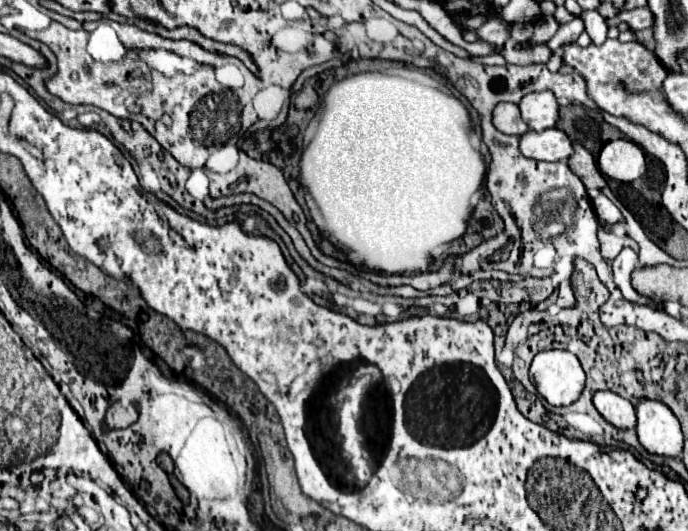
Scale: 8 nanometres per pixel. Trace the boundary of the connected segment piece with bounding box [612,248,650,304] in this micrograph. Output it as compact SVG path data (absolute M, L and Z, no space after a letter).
M624 248L616 258L614 258L614 264L612 264L612 270L614 270L614 282L616 286L620 288L622 296L630 302L638 302L638 304L648 304L650 298L646 296L640 296L632 286L630 286L630 274L632 270L636 268L636 262L638 262L638 254L632 250L632 248Z

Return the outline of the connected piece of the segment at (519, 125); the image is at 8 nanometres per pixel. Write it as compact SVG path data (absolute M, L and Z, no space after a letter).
M500 102L492 112L492 122L504 134L522 136L528 130L526 122L520 118L518 106L512 102Z

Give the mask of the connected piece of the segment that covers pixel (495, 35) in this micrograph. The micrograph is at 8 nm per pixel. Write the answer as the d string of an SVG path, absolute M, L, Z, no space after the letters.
M503 18L492 19L476 30L477 37L488 43L504 45L510 38L511 25Z

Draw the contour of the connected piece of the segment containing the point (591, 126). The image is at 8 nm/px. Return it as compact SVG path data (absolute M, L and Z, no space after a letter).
M582 104L560 106L560 118L556 128L566 132L572 142L578 142L586 150L590 150L594 158L598 158L606 142L624 138L624 134L618 128L610 126L600 112L594 112Z

